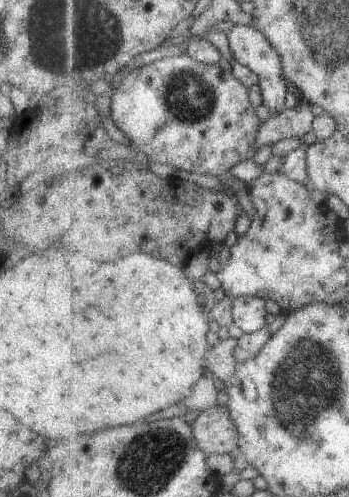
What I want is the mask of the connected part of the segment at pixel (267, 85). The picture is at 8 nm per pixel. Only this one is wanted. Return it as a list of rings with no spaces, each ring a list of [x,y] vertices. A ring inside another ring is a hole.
[[[245,24],[234,25],[226,35],[234,59],[231,62],[231,71],[246,87],[259,85],[263,92],[263,103],[269,110],[270,116],[282,113],[286,109],[284,101],[288,95],[286,85],[288,80],[285,77],[283,59],[279,51],[272,45],[260,30]]]

